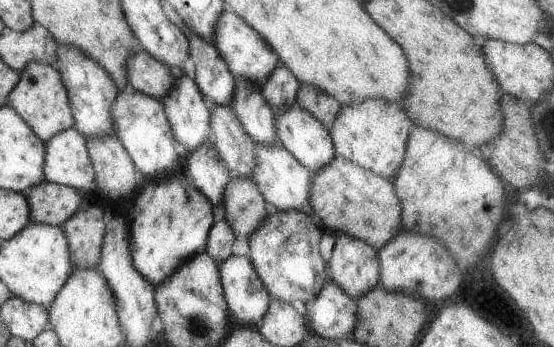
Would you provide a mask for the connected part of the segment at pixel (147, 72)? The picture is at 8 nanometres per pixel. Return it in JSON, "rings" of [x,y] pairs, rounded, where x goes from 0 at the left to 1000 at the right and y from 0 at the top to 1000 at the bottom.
{"rings":[[[260,144],[247,147],[227,179],[227,236],[233,254],[289,288],[303,277],[307,259],[314,259],[314,213],[316,207]]]}

